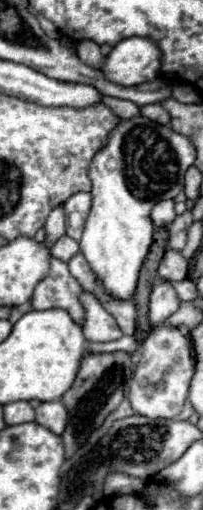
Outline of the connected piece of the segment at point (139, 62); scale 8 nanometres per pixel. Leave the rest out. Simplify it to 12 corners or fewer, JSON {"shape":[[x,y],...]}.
{"shape":[[135,36],[113,46],[99,70],[115,84],[157,78],[155,42]]}

